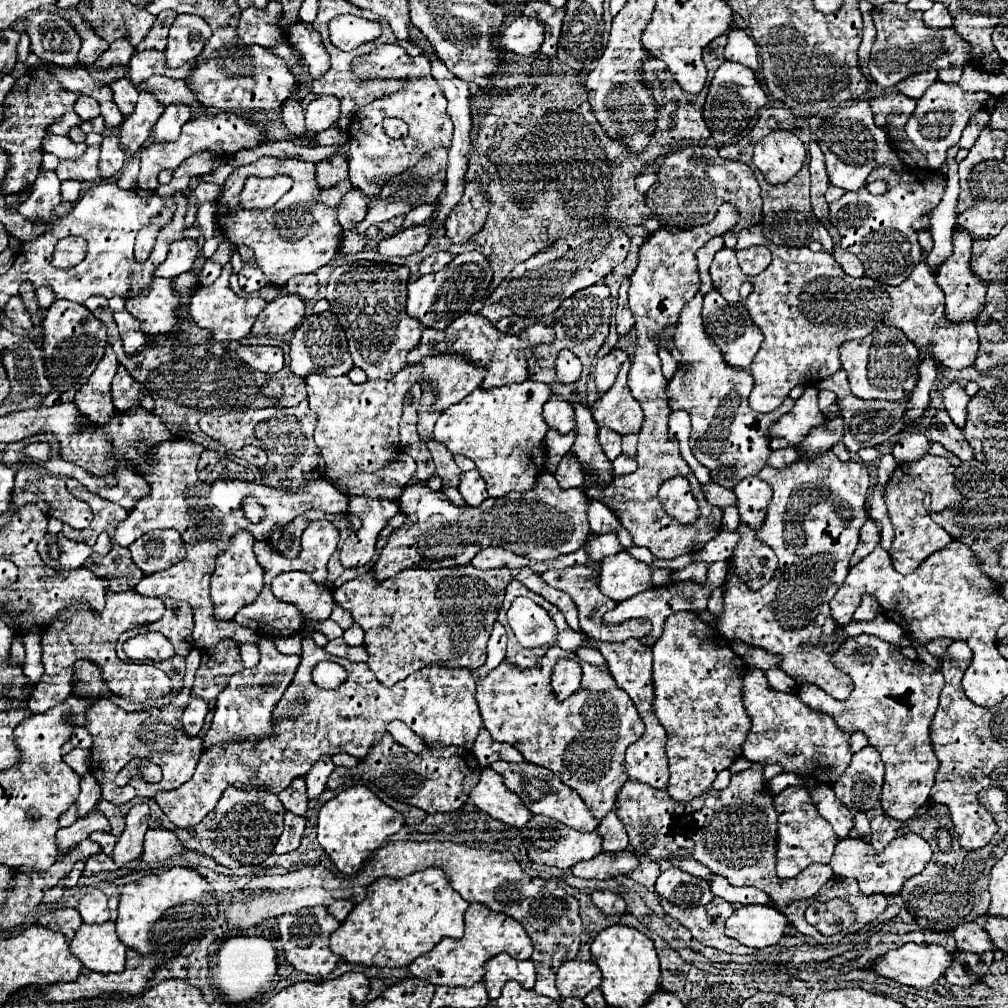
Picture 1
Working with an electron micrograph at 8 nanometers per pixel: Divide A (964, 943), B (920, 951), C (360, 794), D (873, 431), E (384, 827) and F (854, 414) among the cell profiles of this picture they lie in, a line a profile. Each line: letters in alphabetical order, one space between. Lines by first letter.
A
B
C E
D F

